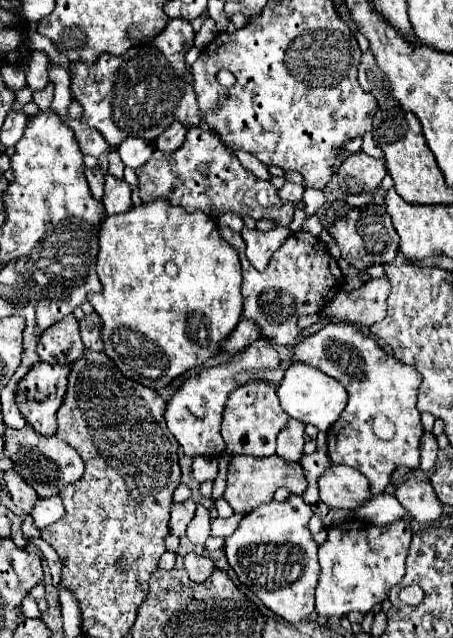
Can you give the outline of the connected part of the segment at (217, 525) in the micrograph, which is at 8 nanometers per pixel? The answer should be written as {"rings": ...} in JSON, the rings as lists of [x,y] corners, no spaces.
{"rings":[[[231,515],[229,519],[217,517],[217,519],[213,521],[213,525],[211,525],[211,535],[213,535],[213,537],[229,537],[229,535],[239,527],[239,523],[241,523],[243,517],[245,517],[245,515]]]}

